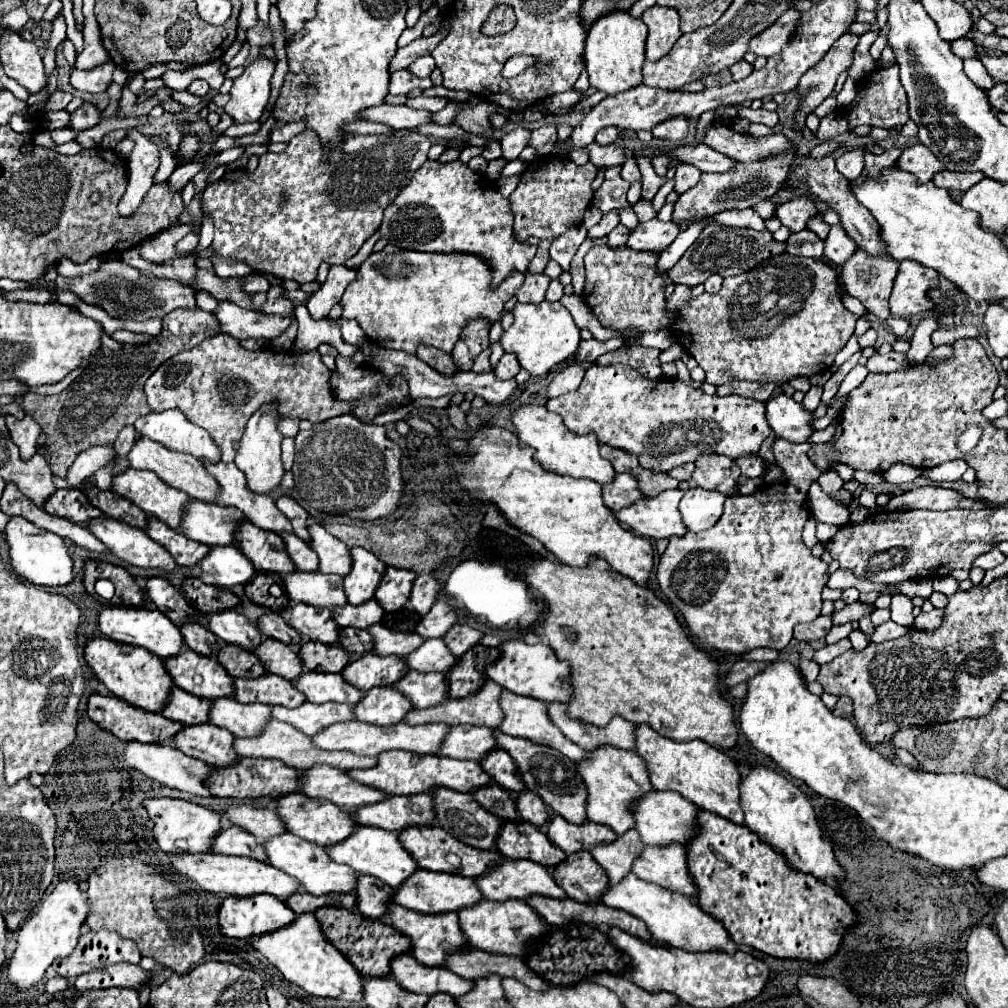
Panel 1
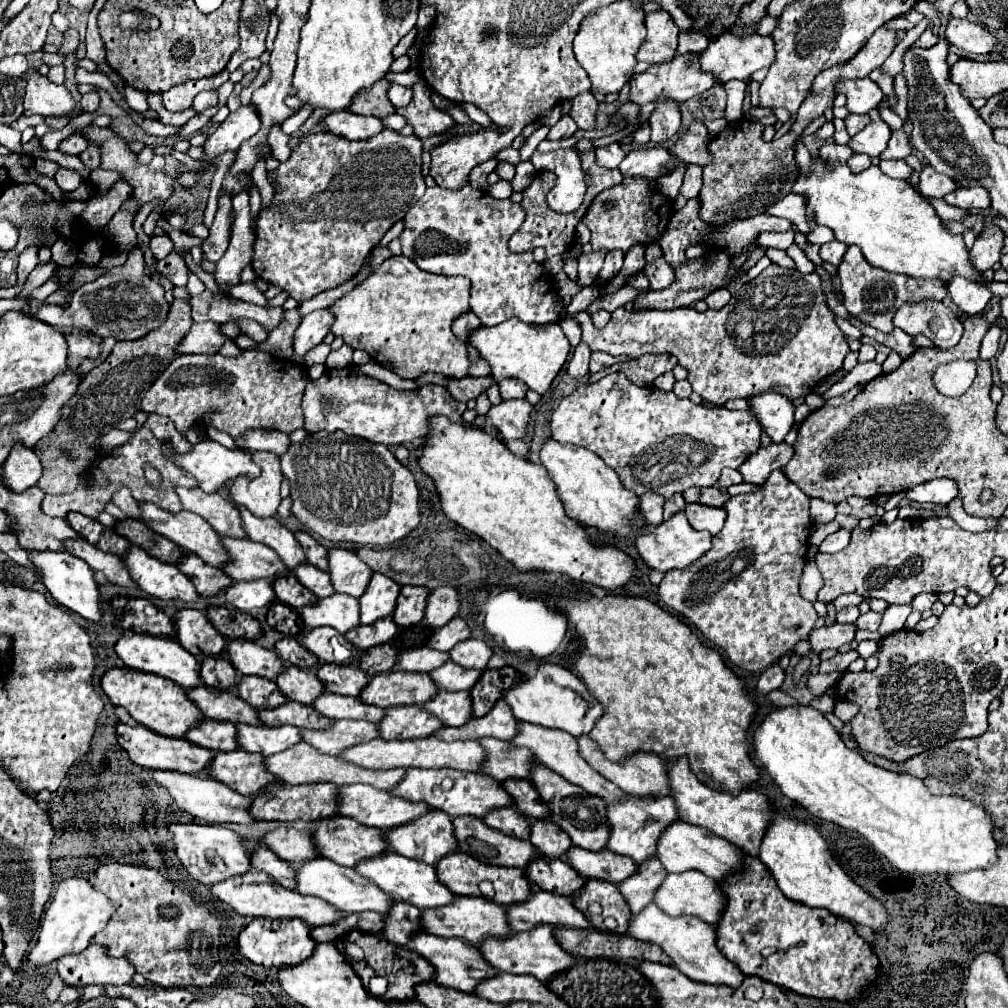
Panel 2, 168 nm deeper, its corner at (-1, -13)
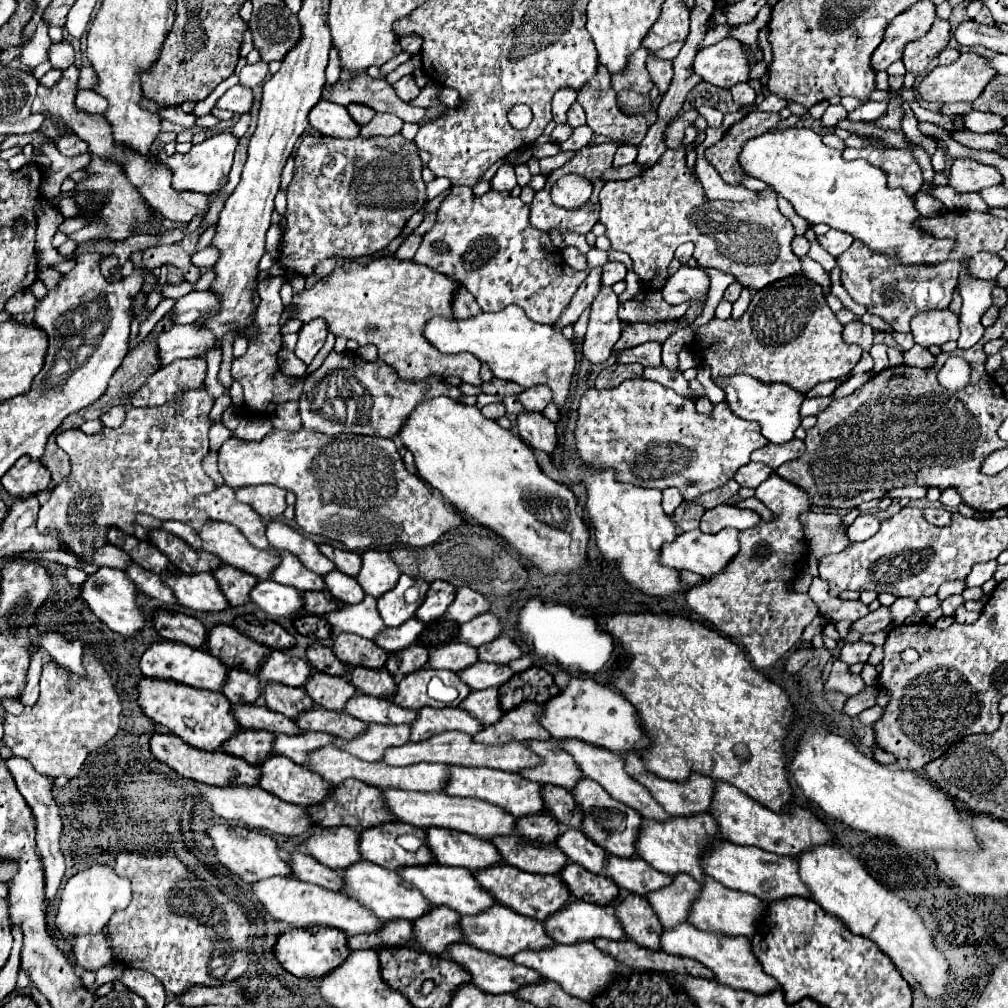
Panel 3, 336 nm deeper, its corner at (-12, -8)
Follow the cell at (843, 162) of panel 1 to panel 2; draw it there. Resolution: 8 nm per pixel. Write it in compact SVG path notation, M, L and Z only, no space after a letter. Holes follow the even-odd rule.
M853 154L853 156L847 160L847 166L849 166L855 174L859 174L861 170L865 170L865 168L871 166L871 158L869 158L867 154Z

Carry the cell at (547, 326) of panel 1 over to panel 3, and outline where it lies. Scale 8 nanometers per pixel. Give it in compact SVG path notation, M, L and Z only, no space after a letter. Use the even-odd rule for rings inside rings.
M512 305L498 313L480 313L478 317L464 321L448 321L444 317L434 317L424 327L424 335L442 353L468 351L476 355L482 363L488 363L494 377L498 379L514 381L522 387L548 385L554 393L554 401L558 403L558 407L562 407L568 397L570 379L576 367L574 343L566 339L556 327L530 321L520 307Z

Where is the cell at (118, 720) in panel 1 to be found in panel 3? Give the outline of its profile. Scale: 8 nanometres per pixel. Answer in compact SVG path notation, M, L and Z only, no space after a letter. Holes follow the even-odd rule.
M154 733L150 737L150 753L154 755L154 759L166 763L168 767L172 767L176 773L180 773L182 777L206 783L206 785L218 785L218 787L226 787L226 785L256 785L256 767L248 765L248 761L244 761L242 757L236 755L228 755L224 751L204 751L204 749L196 749L188 743L184 743L180 737L176 735L166 735L166 733Z

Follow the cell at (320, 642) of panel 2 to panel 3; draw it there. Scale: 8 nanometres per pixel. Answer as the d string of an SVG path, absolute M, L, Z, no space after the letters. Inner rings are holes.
M336 633L332 641L332 651L340 661L344 661L350 667L364 665L368 669L380 669L386 661L384 649L374 645L374 641L368 641L352 633Z

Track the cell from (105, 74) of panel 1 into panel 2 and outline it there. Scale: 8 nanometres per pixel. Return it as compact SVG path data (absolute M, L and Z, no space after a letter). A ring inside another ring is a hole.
M95 90L93 92L87 92L87 94L81 96L79 104L81 104L83 112L95 112L99 108L99 94Z

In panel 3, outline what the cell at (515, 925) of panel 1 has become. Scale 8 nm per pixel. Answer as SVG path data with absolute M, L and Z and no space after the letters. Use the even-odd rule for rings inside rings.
M578 941L574 945L550 945L550 947L544 947L544 949L538 949L538 951L520 951L512 957L516 963L524 965L524 967L530 967L534 971L538 971L544 979L550 979L554 983L558 983L564 991L568 991L570 995L576 995L584 1001L590 1001L600 985L606 985L608 983L608 977L612 977L618 969L618 961L614 961L610 955L602 953L600 949L594 947L592 941Z

